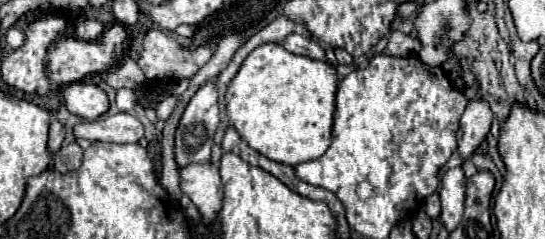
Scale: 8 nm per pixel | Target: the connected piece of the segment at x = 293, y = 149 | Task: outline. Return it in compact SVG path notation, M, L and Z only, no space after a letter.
M280 44L258 46L242 62L226 94L226 116L242 140L262 156L296 166L326 152L332 136L338 76L328 62L292 54Z

